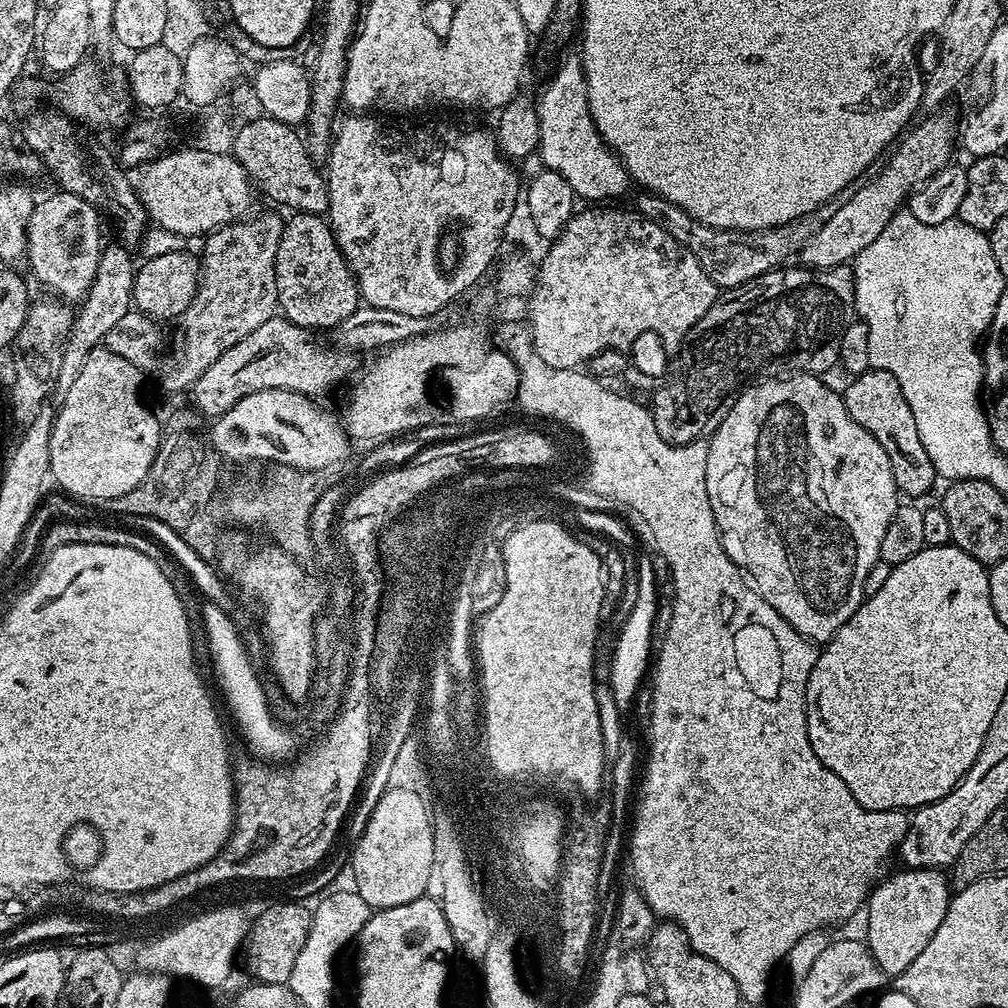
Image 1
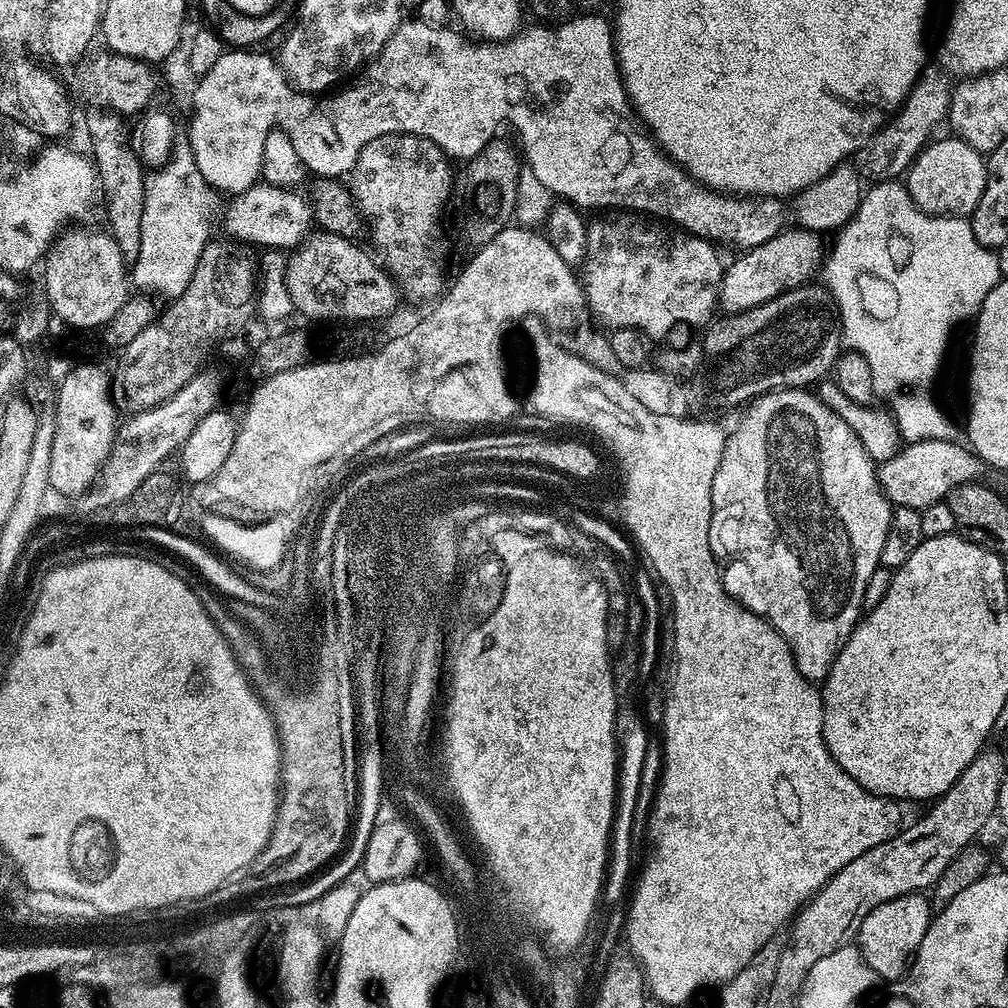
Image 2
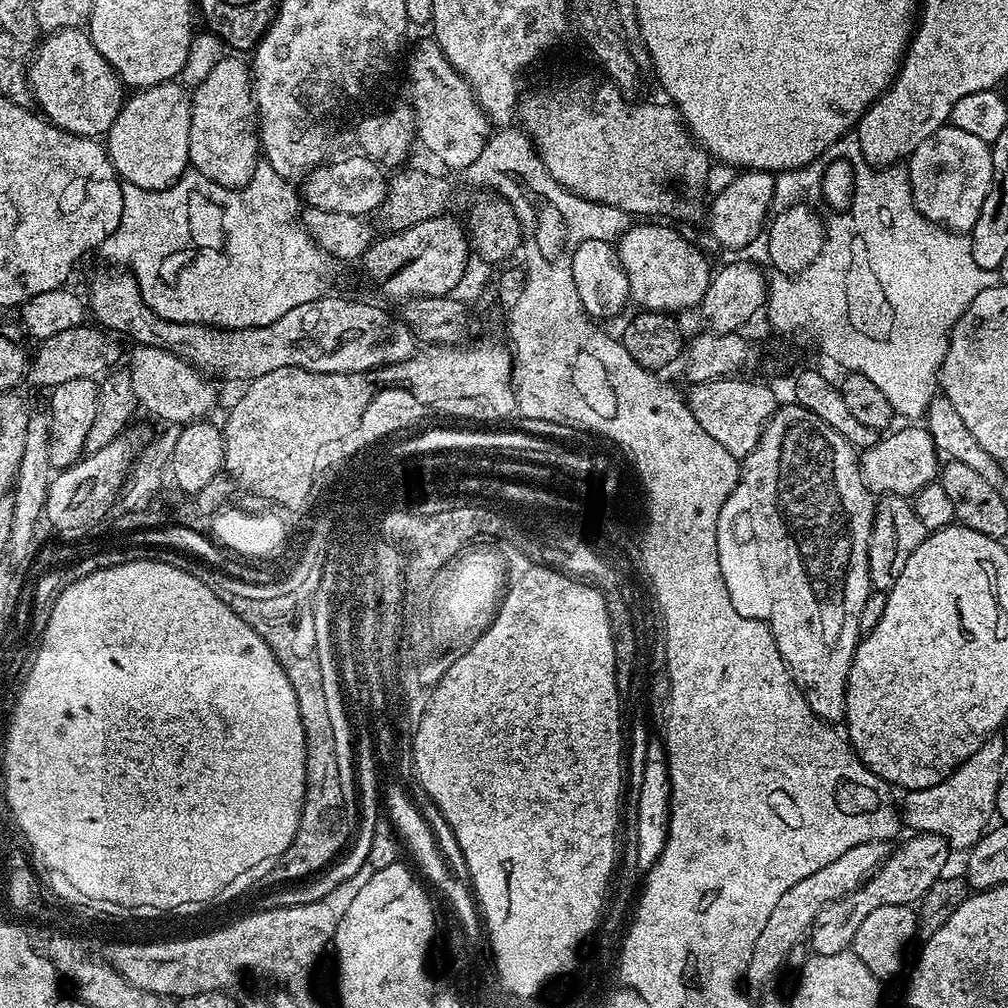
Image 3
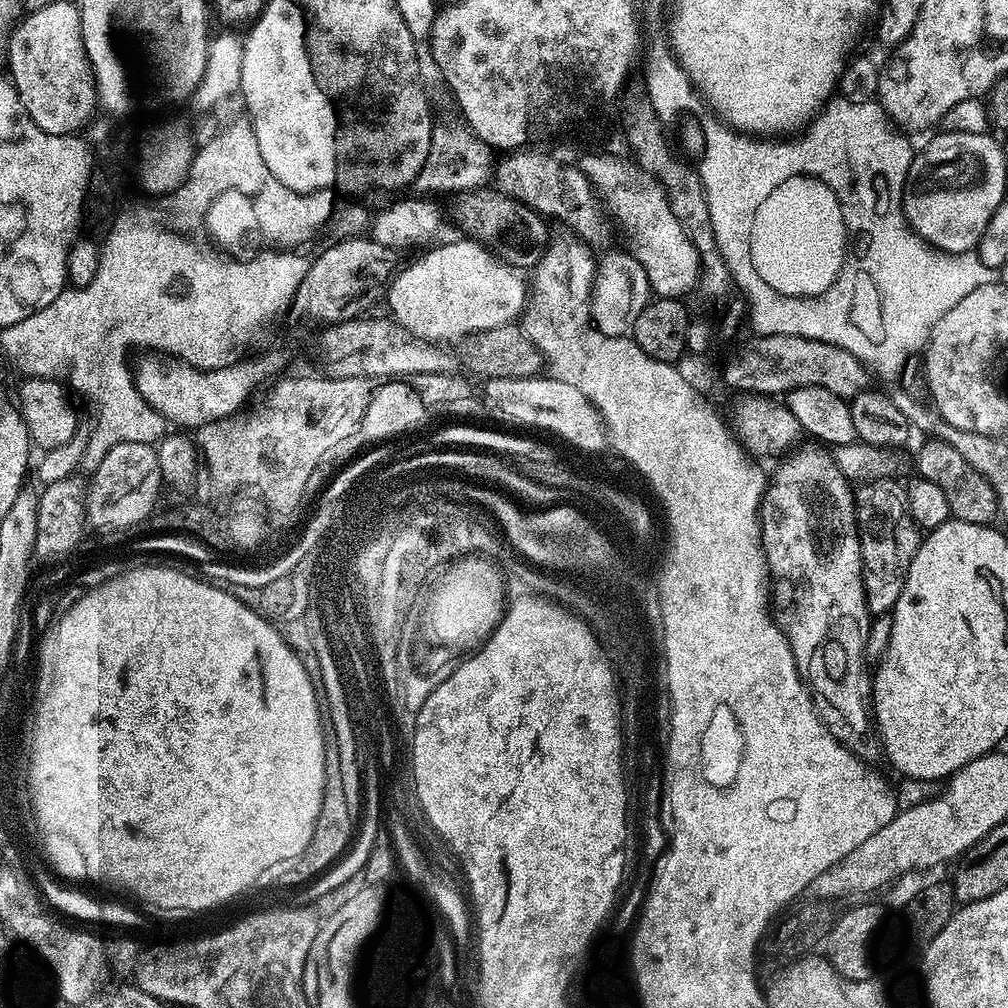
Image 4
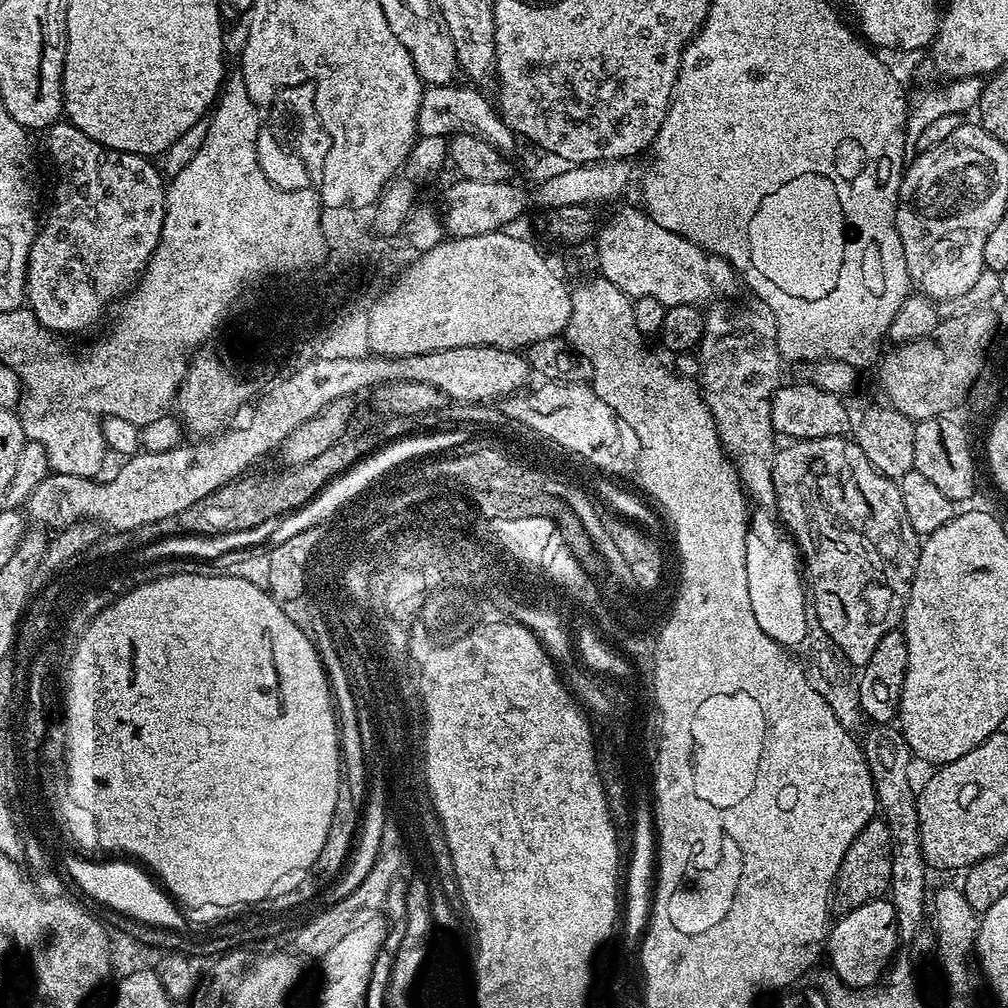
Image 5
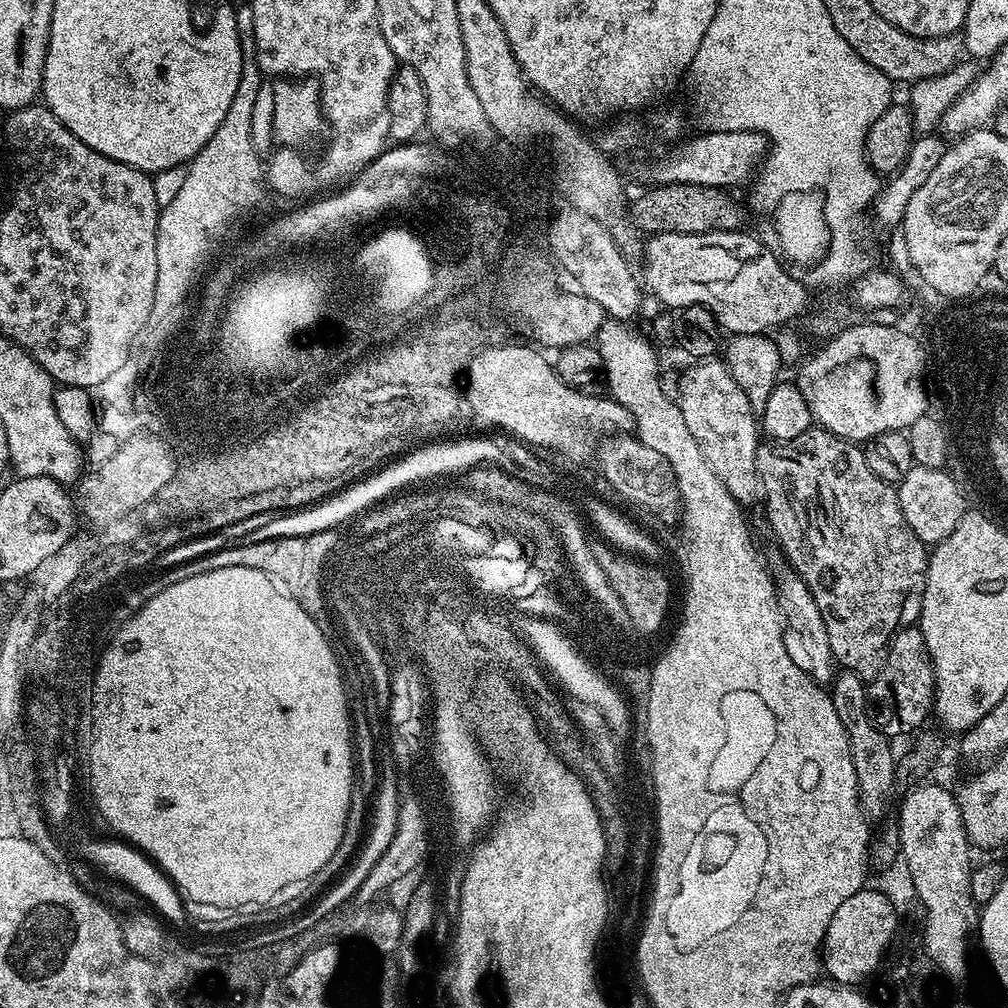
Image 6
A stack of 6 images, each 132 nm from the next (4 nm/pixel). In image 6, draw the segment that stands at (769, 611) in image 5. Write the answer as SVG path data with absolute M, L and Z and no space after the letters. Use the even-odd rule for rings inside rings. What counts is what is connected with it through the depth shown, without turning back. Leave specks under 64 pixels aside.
M708 358L703 362L696 362L692 369L680 380L680 413L682 422L686 422L686 430L692 435L692 443L698 449L708 468L726 486L726 490L741 506L757 503L758 493L761 491L760 474L756 471L756 455L762 447L762 429L758 423L757 413L752 411L750 400L734 382L734 374L730 374L728 365L720 358ZM785 570L774 580L776 586L776 603L780 606L780 615L784 625L784 643L788 645L788 653L798 666L810 679L821 686L833 683L838 668L832 659L832 647L830 646L830 634L826 630L826 622L818 610L818 602L810 594L804 581L791 570Z

